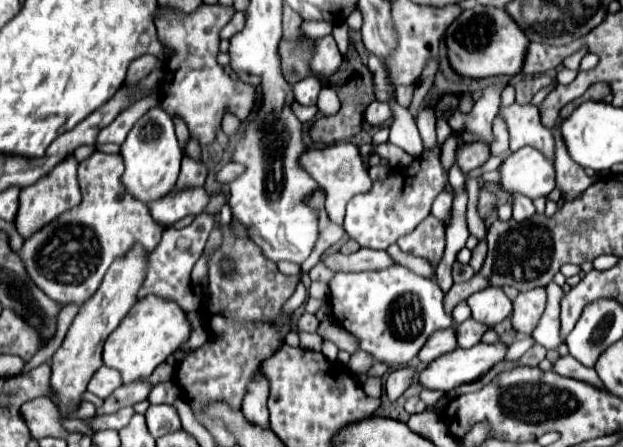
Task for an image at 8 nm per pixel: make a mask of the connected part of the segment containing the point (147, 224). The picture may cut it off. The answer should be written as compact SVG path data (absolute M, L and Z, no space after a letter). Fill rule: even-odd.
M95 151L91 157L79 163L77 179L83 193L83 201L59 215L53 223L25 239L19 257L23 259L29 277L57 303L83 305L99 289L109 265L125 257L131 245L143 245L143 249L155 251L163 229L151 219L143 201L131 197L123 187L123 159L121 155L107 155Z

